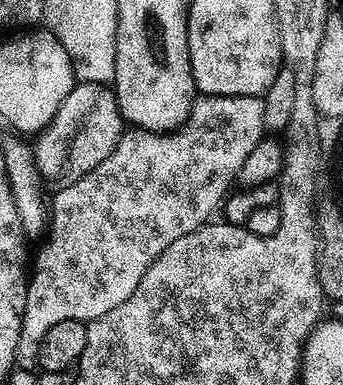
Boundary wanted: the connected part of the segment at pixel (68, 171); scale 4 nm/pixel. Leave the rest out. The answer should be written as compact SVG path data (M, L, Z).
M77 82L61 102L58 114L54 114L47 128L39 133L38 163L49 181L71 182L105 160L125 131L126 121L120 113L115 91L106 84Z

